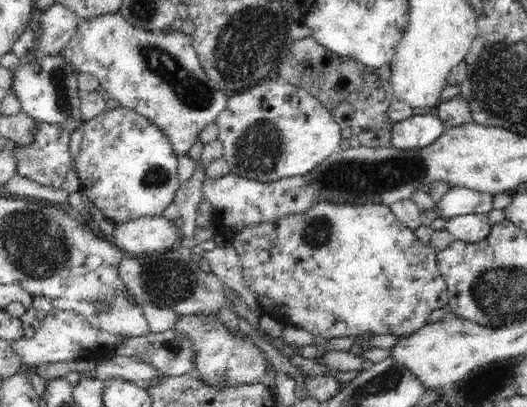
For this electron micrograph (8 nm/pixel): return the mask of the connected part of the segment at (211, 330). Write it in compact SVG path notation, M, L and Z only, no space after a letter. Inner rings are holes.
M198 313L193 315L177 314L178 322L173 330L183 338L189 338L195 350L195 370L192 374L212 388L230 388L240 384L262 383L270 368L270 360L246 335L234 335L222 322L218 314L212 321L210 315Z

